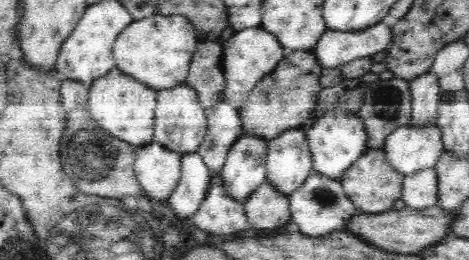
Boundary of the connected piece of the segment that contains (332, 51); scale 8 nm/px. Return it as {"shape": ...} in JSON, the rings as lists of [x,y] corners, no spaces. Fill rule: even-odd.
{"shape":[[[386,20],[359,31],[326,31],[314,46],[322,69],[340,67],[355,58],[370,57],[387,50],[392,40],[392,25]]]}

